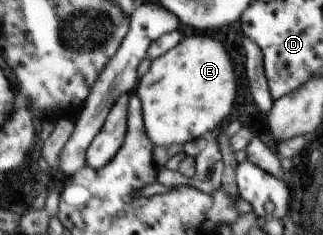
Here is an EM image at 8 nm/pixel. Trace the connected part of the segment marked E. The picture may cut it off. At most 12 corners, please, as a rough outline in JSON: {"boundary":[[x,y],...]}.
{"boundary":[[183,37],[139,78],[148,136],[191,142],[231,113],[225,47]]}

